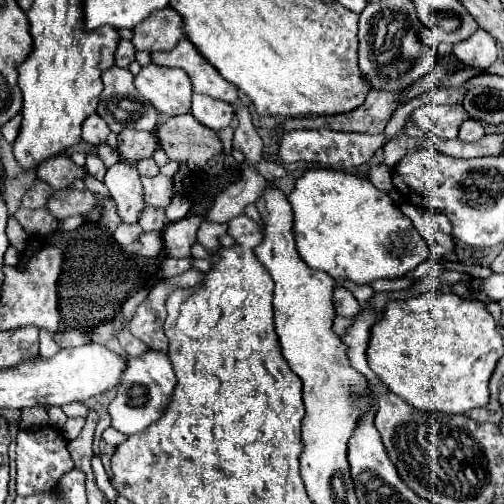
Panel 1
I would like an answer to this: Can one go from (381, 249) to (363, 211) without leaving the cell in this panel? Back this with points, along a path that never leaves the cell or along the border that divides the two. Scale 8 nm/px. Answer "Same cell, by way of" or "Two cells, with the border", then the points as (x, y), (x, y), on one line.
Same cell, by way of (379, 251)

